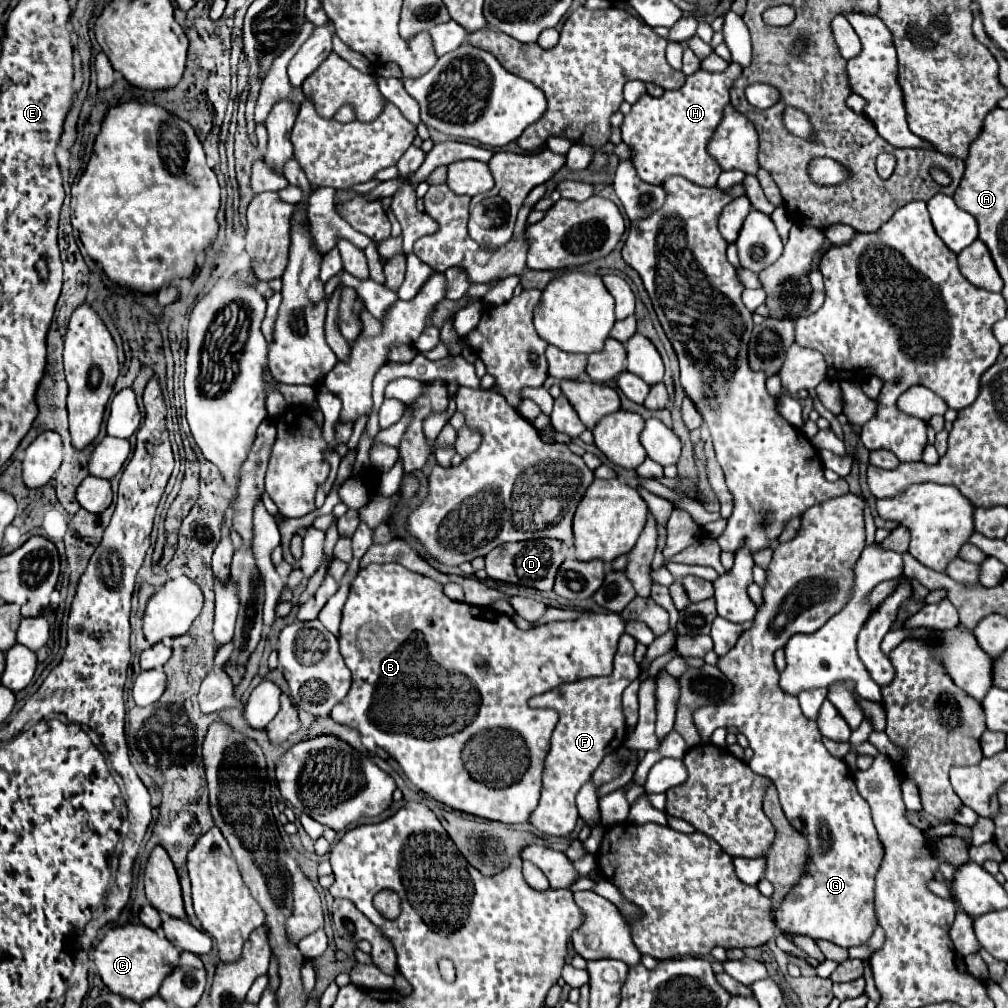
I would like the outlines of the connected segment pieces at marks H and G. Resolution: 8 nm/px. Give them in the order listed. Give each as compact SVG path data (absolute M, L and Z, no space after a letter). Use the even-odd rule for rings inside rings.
M734 61L722 73L696 71L686 79L682 89L664 91L660 99L644 95L632 105L632 111L624 117L620 127L622 141L632 147L632 163L646 183L662 185L666 177L682 175L702 187L716 185L722 169L710 155L706 155L706 143L718 127L726 105L730 105L730 87L738 75L742 75L742 67Z
M846 493L842 497L824 501L822 505L814 505L802 515L802 527L798 535L788 543L780 543L774 551L772 563L768 567L768 579L762 589L764 605L754 617L754 627L744 631L732 651L718 659L718 669L734 683L730 699L720 705L706 705L694 711L694 723L704 743L710 741L714 729L730 725L738 727L740 733L748 737L753 751L752 758L748 761L750 769L758 775L772 779L788 821L810 841L806 877L802 877L800 883L788 893L788 897L782 901L782 907L774 909L778 929L796 935L808 935L812 939L828 939L842 947L866 945L874 929L878 927L874 911L874 877L882 863L884 851L880 847L880 839L870 817L870 807L858 795L854 779L850 779L848 765L826 751L818 725L802 715L798 699L794 695L788 695L780 689L778 671L774 667L772 655L790 639L790 635L818 631L832 615L836 615L846 605L846 599L850 599L850 591L854 591L854 563L858 561L858 555L866 545L862 513L864 499Z

